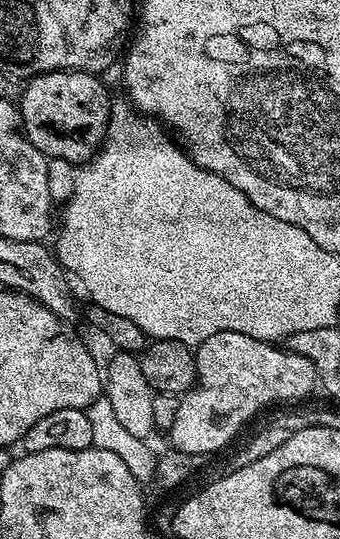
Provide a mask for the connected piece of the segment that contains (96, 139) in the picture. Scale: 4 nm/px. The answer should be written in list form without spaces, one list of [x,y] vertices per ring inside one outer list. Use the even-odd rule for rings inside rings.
[[[45,71],[42,75],[35,75],[23,86],[20,100],[22,130],[42,155],[51,159],[63,158],[75,165],[85,165],[98,154],[106,139],[112,110],[110,97],[111,92],[101,84],[97,75],[89,75],[83,71]]]

